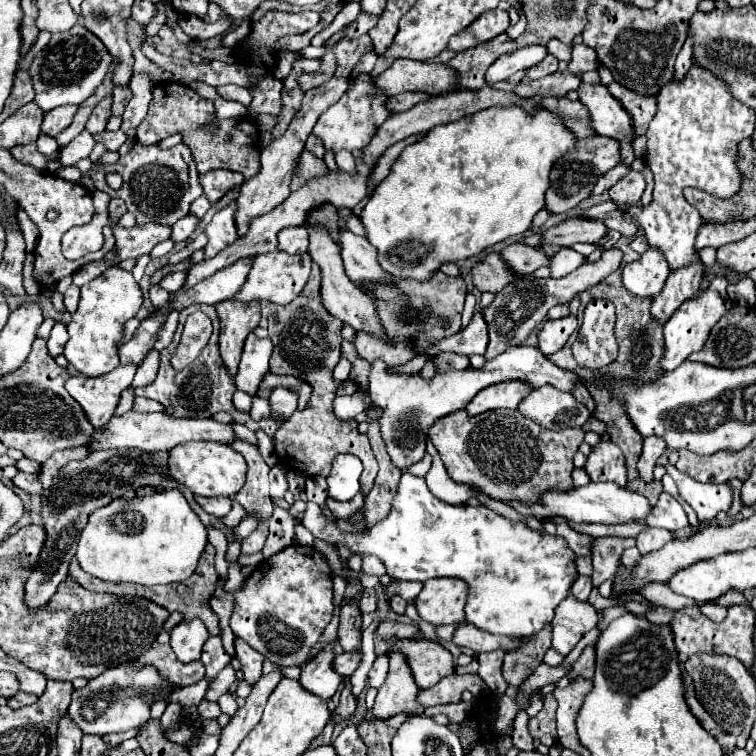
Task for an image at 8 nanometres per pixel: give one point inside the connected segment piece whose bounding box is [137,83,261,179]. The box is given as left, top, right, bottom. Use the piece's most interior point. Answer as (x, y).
(174, 108)

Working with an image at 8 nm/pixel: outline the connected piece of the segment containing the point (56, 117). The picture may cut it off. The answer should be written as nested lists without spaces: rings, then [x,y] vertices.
[[[69,105],[69,107],[55,107],[53,111],[45,113],[43,123],[41,123],[41,133],[49,135],[49,137],[59,135],[61,129],[71,125],[71,119],[77,113],[77,109],[79,109],[77,105]]]

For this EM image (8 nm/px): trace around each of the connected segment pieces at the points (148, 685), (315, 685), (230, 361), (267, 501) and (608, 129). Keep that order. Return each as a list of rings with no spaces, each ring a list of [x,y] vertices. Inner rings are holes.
[[[129,661],[119,667],[105,669],[95,679],[89,679],[85,687],[75,689],[69,705],[69,715],[81,727],[83,733],[103,737],[107,733],[129,731],[133,727],[147,723],[153,701],[165,701],[173,691],[173,683],[165,681],[155,667],[149,667],[141,661]]]
[[[329,643],[325,647],[325,651],[319,653],[315,659],[311,659],[301,669],[301,675],[299,675],[301,687],[305,687],[305,691],[311,691],[313,695],[317,695],[323,701],[329,701],[343,681],[331,667],[331,661],[335,657],[335,653],[331,649],[333,649],[333,643]]]
[[[221,301],[215,305],[215,309],[221,323],[219,355],[229,375],[235,375],[239,357],[243,351],[243,341],[259,325],[259,319],[261,319],[259,301],[251,301],[251,303]]]
[[[235,439],[231,447],[233,451],[241,453],[249,465],[247,481],[243,489],[235,495],[235,501],[247,511],[247,515],[257,517],[257,521],[263,523],[273,515],[273,501],[269,495],[269,467],[255,445]]]
[[[581,85],[577,89],[579,101],[587,107],[591,129],[597,135],[605,135],[611,139],[617,139],[621,143],[621,161],[625,165],[631,165],[635,159],[631,141],[633,141],[633,123],[627,115],[627,111],[621,107],[621,103],[609,95],[607,87],[603,85]]]

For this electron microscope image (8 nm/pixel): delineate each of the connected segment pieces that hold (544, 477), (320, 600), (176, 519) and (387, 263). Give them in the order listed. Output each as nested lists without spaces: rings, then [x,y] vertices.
[[[465,409],[437,419],[429,439],[441,455],[441,461],[455,483],[473,483],[485,495],[503,501],[535,503],[549,489],[571,489],[573,455],[583,443],[583,427],[549,431],[535,427],[517,409],[497,409],[473,419]]]
[[[291,545],[259,563],[233,593],[233,603],[229,625],[235,637],[281,667],[301,665],[333,617],[331,567],[317,549]]]
[[[179,489],[155,491],[153,495],[133,499],[113,499],[109,505],[93,511],[77,541],[77,561],[89,575],[111,583],[137,585],[169,585],[189,579],[207,545],[207,531]]]
[[[491,107],[487,111],[467,115],[465,119],[433,127],[421,141],[417,141],[413,145],[407,145],[403,149],[399,159],[391,165],[391,173],[375,187],[373,195],[369,197],[369,203],[365,205],[365,209],[361,213],[361,223],[365,227],[365,237],[373,247],[377,247],[377,259],[381,261],[381,267],[387,273],[391,273],[397,279],[425,281],[425,279],[429,279],[429,275],[433,275],[433,271],[439,271],[439,267],[443,263],[457,263],[461,259],[475,257],[475,255],[483,253],[487,247],[491,247],[491,245],[495,245],[499,241],[505,241],[509,237],[517,237],[517,235],[523,235],[525,231],[529,231],[533,217],[545,205],[545,191],[549,187],[549,171],[551,171],[553,163],[563,153],[573,151],[573,149],[575,149],[575,137],[571,133],[571,129],[567,129],[557,115],[553,115],[553,113],[545,111],[545,109],[539,109],[537,115],[527,115],[521,107],[509,107],[509,109]]]

